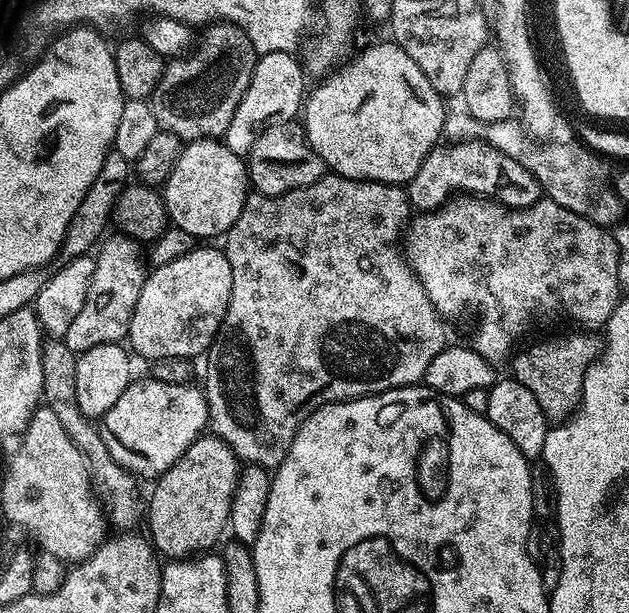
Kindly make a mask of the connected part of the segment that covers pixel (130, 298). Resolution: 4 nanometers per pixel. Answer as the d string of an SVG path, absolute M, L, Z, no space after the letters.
M124 234L116 235L108 235L98 245L94 253L93 282L89 282L85 306L81 306L77 318L73 318L69 330L61 337L69 350L76 354L93 350L93 346L118 344L128 339L127 331L133 318L133 306L137 306L137 298L141 298L141 286L147 281L148 269L143 268L145 252L139 241Z

